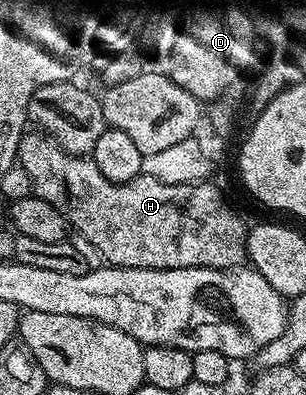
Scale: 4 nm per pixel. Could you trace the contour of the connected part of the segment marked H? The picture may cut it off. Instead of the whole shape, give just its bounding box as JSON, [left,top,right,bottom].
[17,131,248,269]

